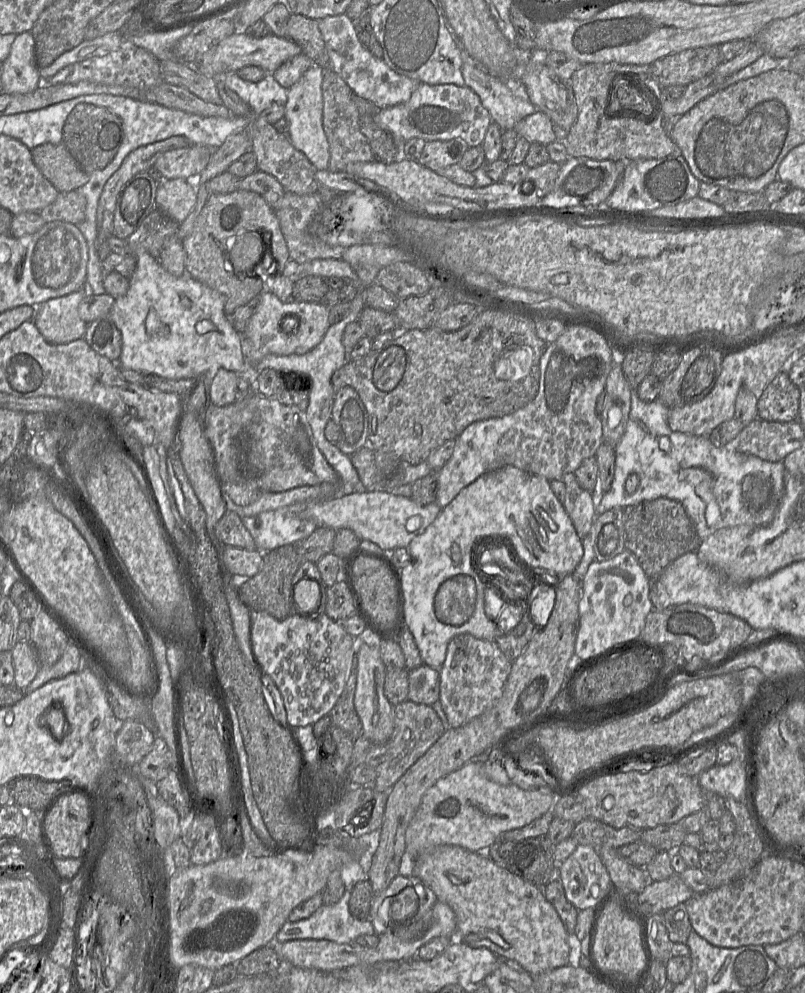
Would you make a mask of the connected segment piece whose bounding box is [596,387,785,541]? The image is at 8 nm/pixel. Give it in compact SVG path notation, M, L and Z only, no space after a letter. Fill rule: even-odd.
M632 387L627 425L614 448L614 478L607 492L596 495L596 515L615 508L624 509L643 501L668 498L683 505L701 541L721 528L740 525L768 526L779 509L785 491L783 461L764 461L757 456L737 451L733 443L718 446L708 436L673 431L668 424L669 410L658 399L651 402L641 400L637 389Z

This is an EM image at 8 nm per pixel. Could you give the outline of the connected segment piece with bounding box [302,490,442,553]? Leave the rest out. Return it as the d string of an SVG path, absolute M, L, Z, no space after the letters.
M356 490L318 502L310 502L302 511L302 517L313 520L318 526L335 530L351 529L358 538L377 544L384 552L407 548L416 536L422 534L436 519L442 508L436 503L420 505L412 498L395 495L391 491Z

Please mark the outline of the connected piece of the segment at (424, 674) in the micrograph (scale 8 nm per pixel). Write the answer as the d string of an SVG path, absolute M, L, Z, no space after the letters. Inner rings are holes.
M422 664L415 669L408 670L408 682L408 700L430 706L439 700L439 670Z

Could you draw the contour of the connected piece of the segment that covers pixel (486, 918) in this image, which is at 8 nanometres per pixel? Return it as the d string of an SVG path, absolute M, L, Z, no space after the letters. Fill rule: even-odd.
M444 845L425 851L415 859L413 876L417 876L424 881L436 894L438 901L444 902L453 910L457 923L457 938L474 948L487 948L495 953L500 959L516 962L522 969L532 976L539 976L550 970L568 965L570 956L569 933L559 917L553 905L544 896L540 886L530 883L523 878L511 873L506 868L496 865L491 859L482 857L476 852L455 845Z

